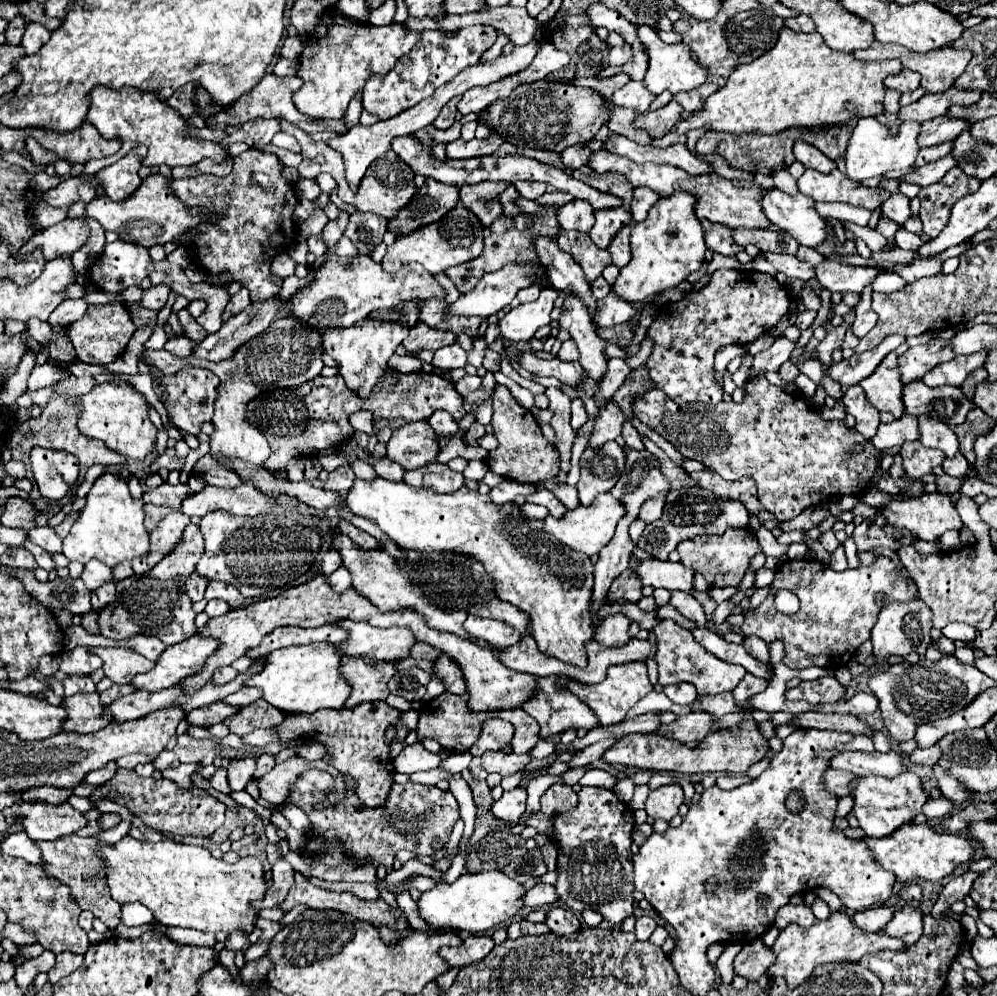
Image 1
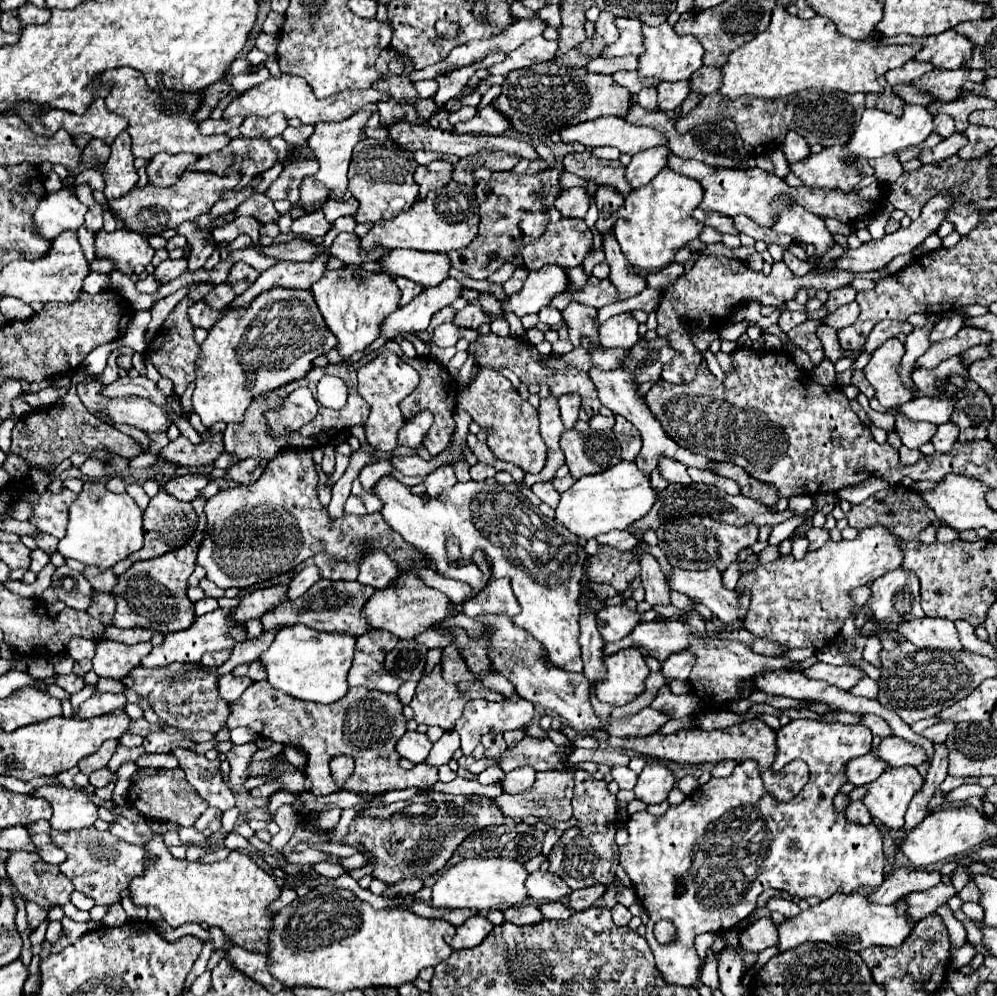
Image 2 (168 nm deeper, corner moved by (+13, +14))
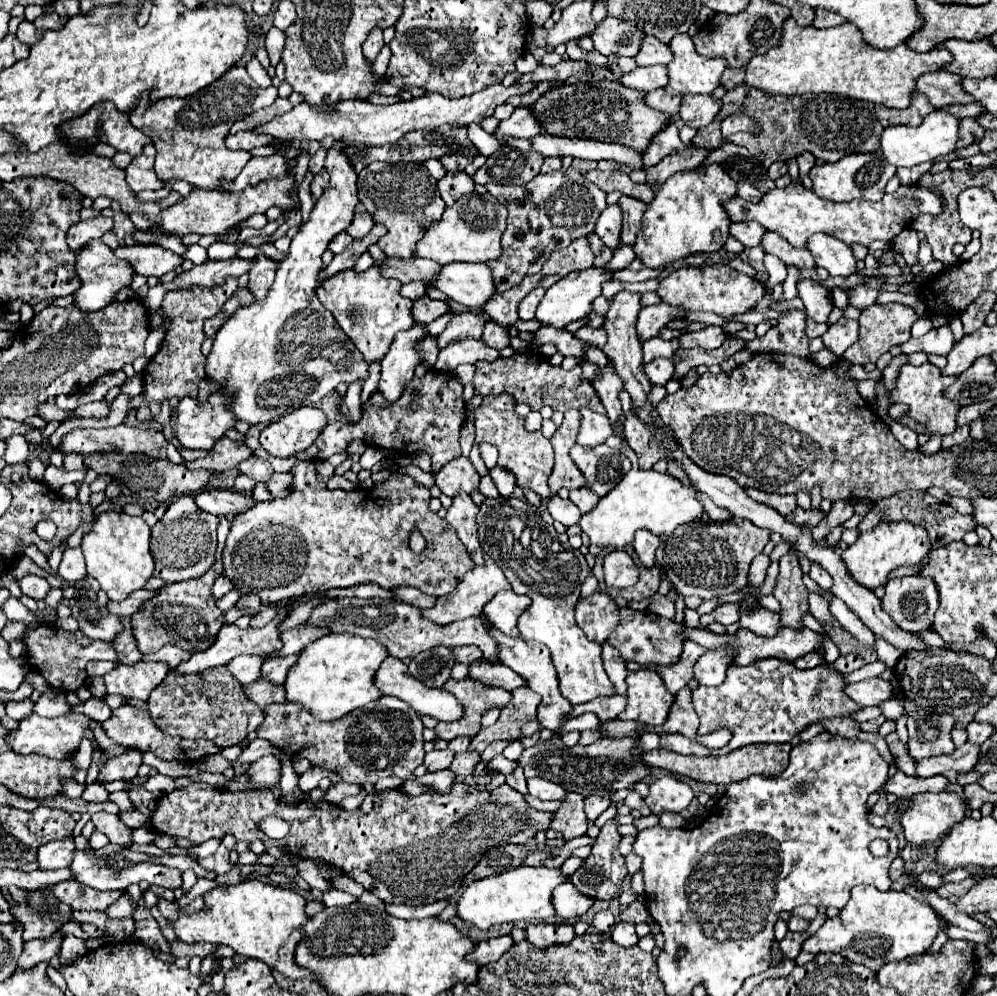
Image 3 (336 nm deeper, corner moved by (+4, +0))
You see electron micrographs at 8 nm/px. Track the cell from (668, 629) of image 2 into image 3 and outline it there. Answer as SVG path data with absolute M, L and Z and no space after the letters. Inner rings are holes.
M782 627L782 631L778 631L776 637L760 637L760 635L754 635L748 629L738 629L732 635L714 635L714 633L706 631L706 629L688 629L688 637L686 639L692 639L692 641L704 645L706 649L714 649L714 647L732 647L732 649L736 649L734 665L754 663L754 661L758 661L762 657L776 657L776 659L794 663L796 659L800 659L800 657L804 657L808 653L814 653L824 645L824 635L818 633L818 631L812 631L808 627L800 627L800 629Z

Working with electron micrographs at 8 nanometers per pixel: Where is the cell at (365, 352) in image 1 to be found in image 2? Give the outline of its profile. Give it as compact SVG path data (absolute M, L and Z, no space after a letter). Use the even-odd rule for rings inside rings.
M349 265L345 271L327 271L321 281L313 285L311 291L329 331L337 337L337 351L345 359L351 357L355 351L363 351L379 337L383 321L397 309L401 297L401 291L391 277L385 277L383 273L361 271L359 265ZM353 273L361 273L365 277L365 283L355 285L351 277Z

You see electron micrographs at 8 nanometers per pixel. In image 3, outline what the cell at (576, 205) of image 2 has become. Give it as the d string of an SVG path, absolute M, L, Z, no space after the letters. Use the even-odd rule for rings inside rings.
M608 205L606 211L596 221L596 235L606 243L606 247L616 249L620 245L622 231L622 209L618 205Z

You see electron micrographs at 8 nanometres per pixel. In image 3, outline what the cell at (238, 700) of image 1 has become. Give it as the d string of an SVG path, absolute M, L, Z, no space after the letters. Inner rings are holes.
M298 655L266 659L264 665L262 665L262 677L268 679L268 681L272 681L272 683L282 685L286 681L286 675L292 669L292 665L296 665L296 661L298 661Z

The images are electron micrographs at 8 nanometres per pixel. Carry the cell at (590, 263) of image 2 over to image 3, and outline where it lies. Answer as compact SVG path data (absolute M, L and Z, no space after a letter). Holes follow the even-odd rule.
M634 259L626 269L616 271L614 273L614 279L628 281L628 283L632 283L632 281L648 281L648 279L660 277L662 271L664 271L664 267L662 269L646 269L644 263L640 263L640 259Z

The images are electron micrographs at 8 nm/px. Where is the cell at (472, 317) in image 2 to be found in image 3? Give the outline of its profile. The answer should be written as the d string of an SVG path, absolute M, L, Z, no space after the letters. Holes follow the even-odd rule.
M488 321L484 327L482 341L490 343L490 347L494 347L494 349L504 349L510 345L510 331L494 321Z

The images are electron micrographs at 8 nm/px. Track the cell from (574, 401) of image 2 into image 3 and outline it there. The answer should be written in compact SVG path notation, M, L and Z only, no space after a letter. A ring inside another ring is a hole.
M580 409L582 413L582 427L578 431L578 443L580 445L602 445L612 435L612 425L606 415L598 415L590 409Z

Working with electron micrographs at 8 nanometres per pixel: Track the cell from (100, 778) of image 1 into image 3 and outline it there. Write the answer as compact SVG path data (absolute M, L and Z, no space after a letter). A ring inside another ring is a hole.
M132 749L120 757L112 757L106 761L106 765L100 771L98 781L110 783L116 779L134 779L138 773L138 767L142 765L142 753L138 749Z

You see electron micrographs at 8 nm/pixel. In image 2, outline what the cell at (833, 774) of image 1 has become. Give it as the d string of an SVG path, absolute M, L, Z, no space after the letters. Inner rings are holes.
M869 753L863 757L855 757L851 763L845 765L845 773L847 773L847 781L853 785L865 785L867 781L875 781L879 777L879 773L885 771L885 761L877 761L877 757L871 757Z

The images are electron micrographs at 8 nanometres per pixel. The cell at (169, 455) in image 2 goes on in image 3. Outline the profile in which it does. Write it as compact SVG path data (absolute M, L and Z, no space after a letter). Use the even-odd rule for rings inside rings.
M220 441L220 443L216 443L216 447L210 451L208 457L190 461L190 469L204 467L204 469L212 469L212 471L228 471L250 457L252 457L252 451L244 443Z

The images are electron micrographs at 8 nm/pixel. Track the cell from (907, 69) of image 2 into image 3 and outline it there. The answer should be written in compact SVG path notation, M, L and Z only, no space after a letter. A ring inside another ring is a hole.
M934 71L918 79L918 91L924 93L936 109L956 103L974 103L974 97L962 89L962 77L948 71Z

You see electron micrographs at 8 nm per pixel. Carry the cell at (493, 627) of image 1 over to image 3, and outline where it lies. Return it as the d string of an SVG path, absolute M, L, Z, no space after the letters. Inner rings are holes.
M500 591L486 607L486 617L488 621L498 627L504 635L518 637L518 627L516 621L522 611L530 607L530 597L528 595L518 595L514 591Z

